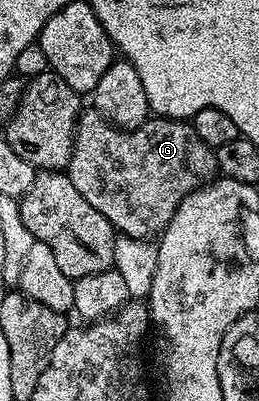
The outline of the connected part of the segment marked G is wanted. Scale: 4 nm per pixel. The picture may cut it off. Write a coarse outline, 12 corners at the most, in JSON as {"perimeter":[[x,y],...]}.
{"perimeter":[[84,108],[66,167],[122,236],[158,238],[216,176],[191,123]]}

